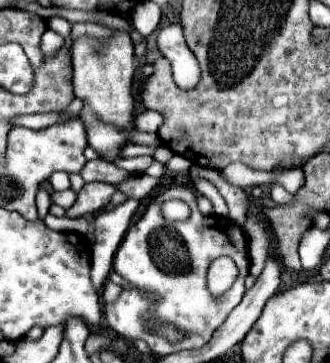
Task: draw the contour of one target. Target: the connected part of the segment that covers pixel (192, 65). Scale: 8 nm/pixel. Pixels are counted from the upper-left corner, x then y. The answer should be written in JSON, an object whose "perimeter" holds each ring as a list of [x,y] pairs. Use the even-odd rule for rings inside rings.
{"perimeter":[[[169,24],[161,28],[157,36],[157,46],[163,56],[173,66],[173,80],[183,90],[193,90],[201,80],[201,68],[195,54],[189,50],[183,30],[179,24]]]}

